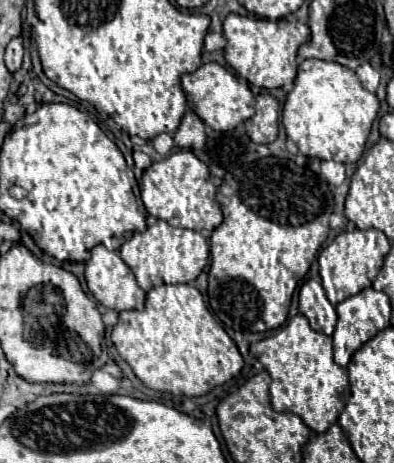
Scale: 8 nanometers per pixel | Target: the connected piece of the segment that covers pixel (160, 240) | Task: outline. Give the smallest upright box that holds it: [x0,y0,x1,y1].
[119,221,209,291]

